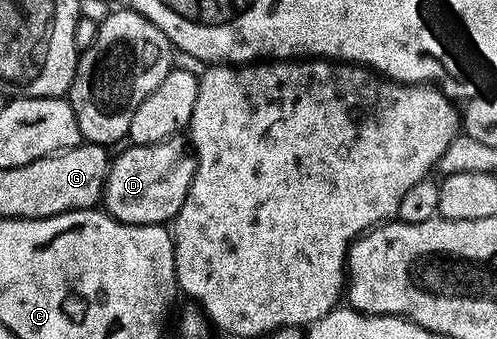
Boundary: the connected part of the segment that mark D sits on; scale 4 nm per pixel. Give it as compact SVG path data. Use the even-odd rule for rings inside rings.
M177 135L164 138L151 145L127 144L127 149L119 157L115 156L106 173L106 182L102 188L101 204L105 212L123 221L126 225L166 225L173 222L188 195L188 187L194 178L194 151L185 136Z

